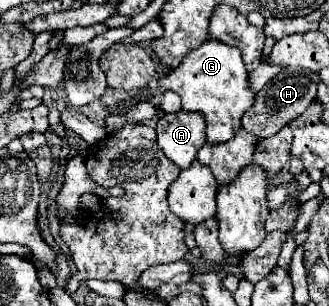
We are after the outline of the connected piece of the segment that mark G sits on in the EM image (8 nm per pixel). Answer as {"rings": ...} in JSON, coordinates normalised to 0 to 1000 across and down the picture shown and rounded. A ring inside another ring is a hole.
{"rings":[[[632,127],[596,167],[578,167],[529,232],[480,258],[480,284],[541,304],[553,317],[559,363],[596,363],[626,389],[632,467],[705,454],[711,428],[736,415],[736,376],[772,337],[772,304],[754,291],[754,232],[729,160],[669,141],[663,127]]]}

